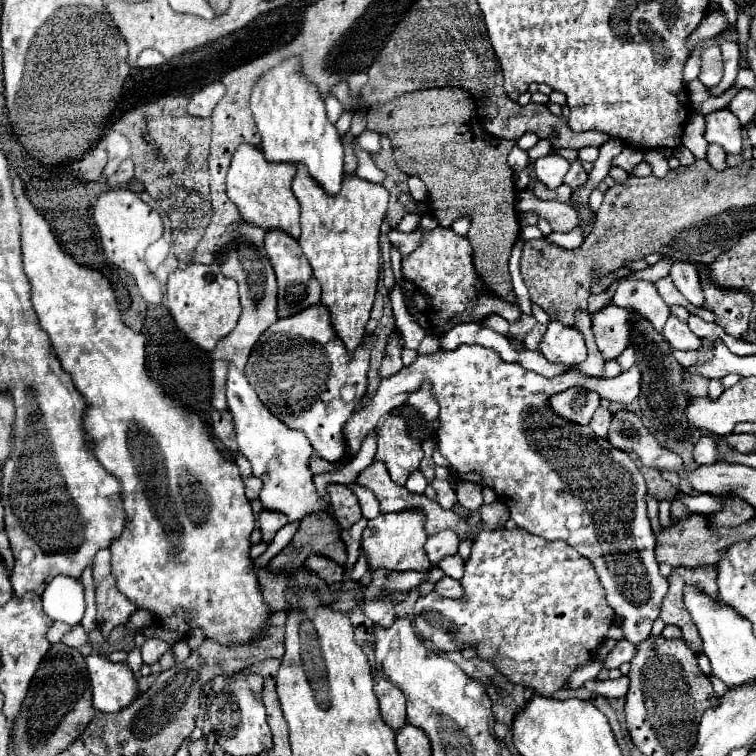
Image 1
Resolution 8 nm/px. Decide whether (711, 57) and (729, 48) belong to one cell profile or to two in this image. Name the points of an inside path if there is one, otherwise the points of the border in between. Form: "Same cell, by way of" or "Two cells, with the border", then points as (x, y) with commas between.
Two cells, with the border (710, 88), (719, 85), (724, 75), (724, 63), (722, 60), (720, 46)

